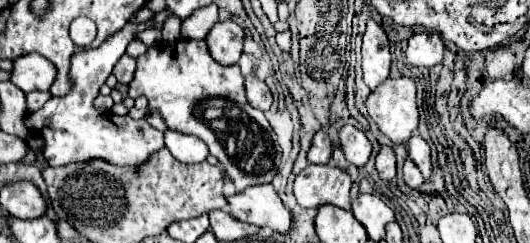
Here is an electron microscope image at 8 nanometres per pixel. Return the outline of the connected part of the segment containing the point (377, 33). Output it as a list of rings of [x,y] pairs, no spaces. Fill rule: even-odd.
[[[368,20],[362,40],[364,82],[370,86],[370,90],[374,90],[390,76],[390,42],[374,20]]]

